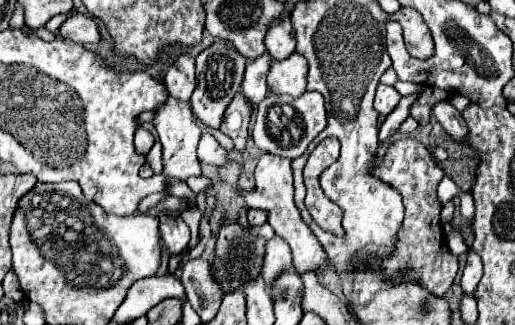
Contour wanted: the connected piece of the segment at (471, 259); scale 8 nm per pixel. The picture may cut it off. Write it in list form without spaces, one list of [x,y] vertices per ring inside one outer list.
[[[468,252],[468,264],[464,268],[464,274],[462,274],[462,290],[472,296],[472,292],[476,292],[476,284],[480,282],[482,278],[482,260],[478,254],[474,252]]]

